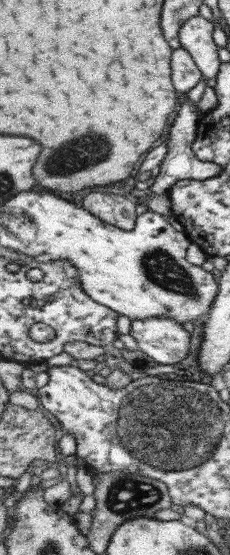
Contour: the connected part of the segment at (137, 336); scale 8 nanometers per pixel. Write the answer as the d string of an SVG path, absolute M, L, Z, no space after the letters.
M166 315L132 319L128 334L135 340L137 349L158 364L174 364L188 354L189 333Z

